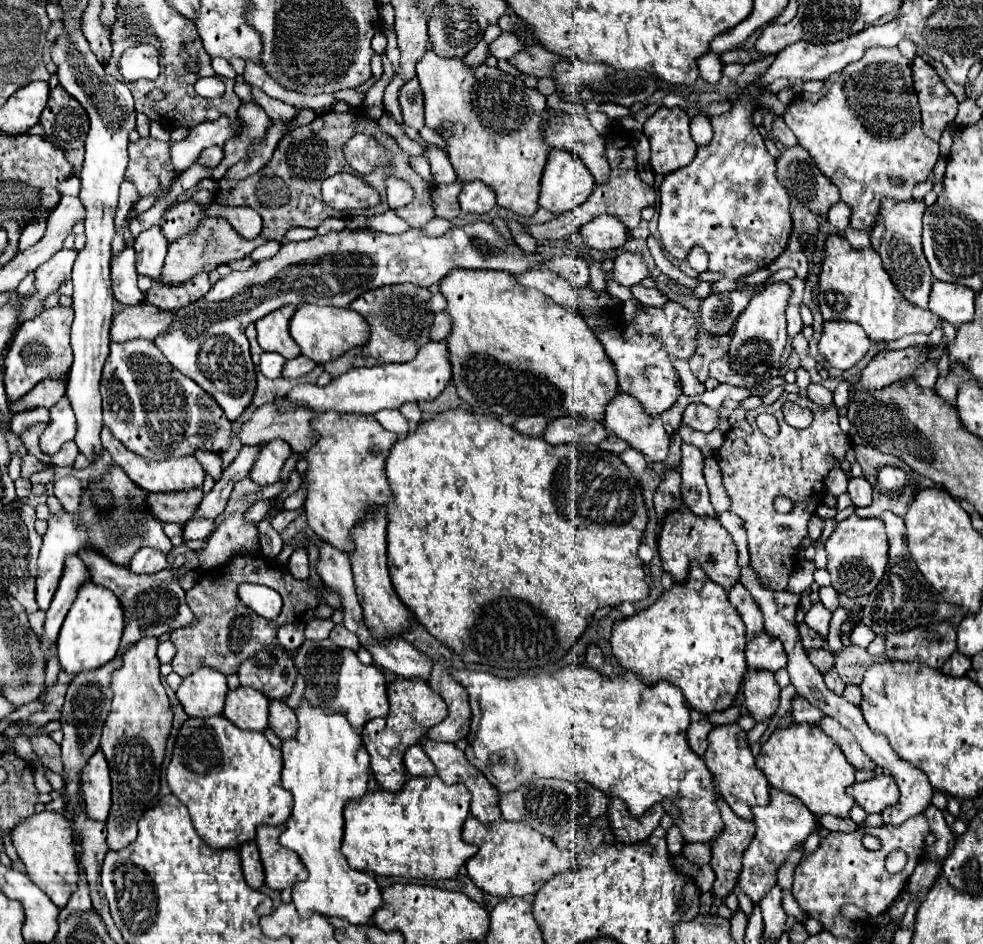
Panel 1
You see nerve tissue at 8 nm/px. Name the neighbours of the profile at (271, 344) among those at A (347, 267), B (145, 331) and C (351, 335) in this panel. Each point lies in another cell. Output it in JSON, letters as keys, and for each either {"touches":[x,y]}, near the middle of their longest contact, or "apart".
{"A":{"touches":[275,309]},"B":"apart","C":{"touches":[291,335]}}

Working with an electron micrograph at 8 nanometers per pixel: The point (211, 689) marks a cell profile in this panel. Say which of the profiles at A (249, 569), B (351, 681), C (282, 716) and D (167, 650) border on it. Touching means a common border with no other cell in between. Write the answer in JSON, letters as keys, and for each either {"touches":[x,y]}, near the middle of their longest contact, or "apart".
{"A":{"touches":[207,666]},"B":"apart","C":"apart","D":"apart"}

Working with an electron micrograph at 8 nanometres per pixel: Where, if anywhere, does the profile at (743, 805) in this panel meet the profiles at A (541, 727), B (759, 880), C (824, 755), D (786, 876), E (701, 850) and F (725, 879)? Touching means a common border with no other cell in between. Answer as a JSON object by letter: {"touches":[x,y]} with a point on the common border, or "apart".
{"A":{"touches":[712,775]},"B":{"touches":[761,805]},"C":{"touches":[761,772]},"D":"apart","E":"apart","F":{"touches":[734,811]}}

